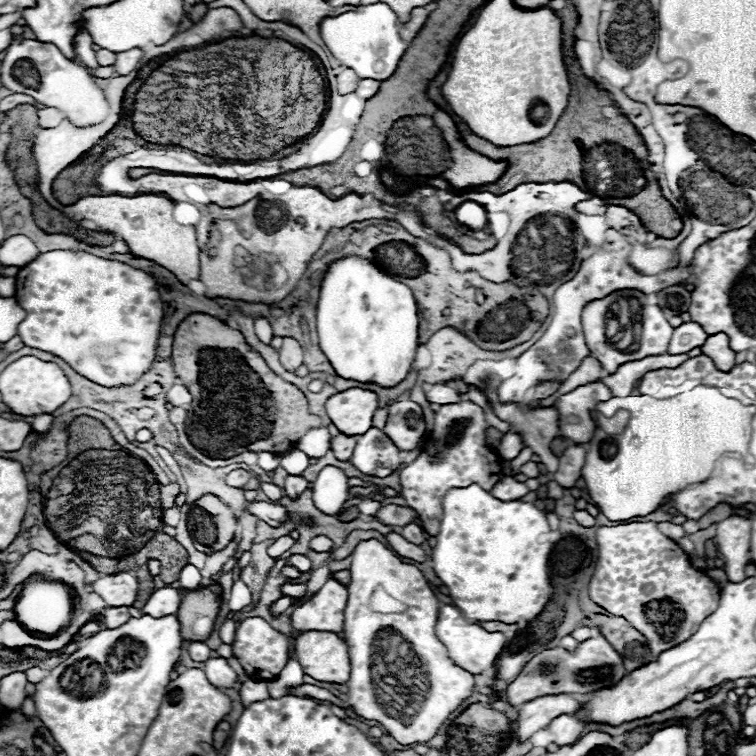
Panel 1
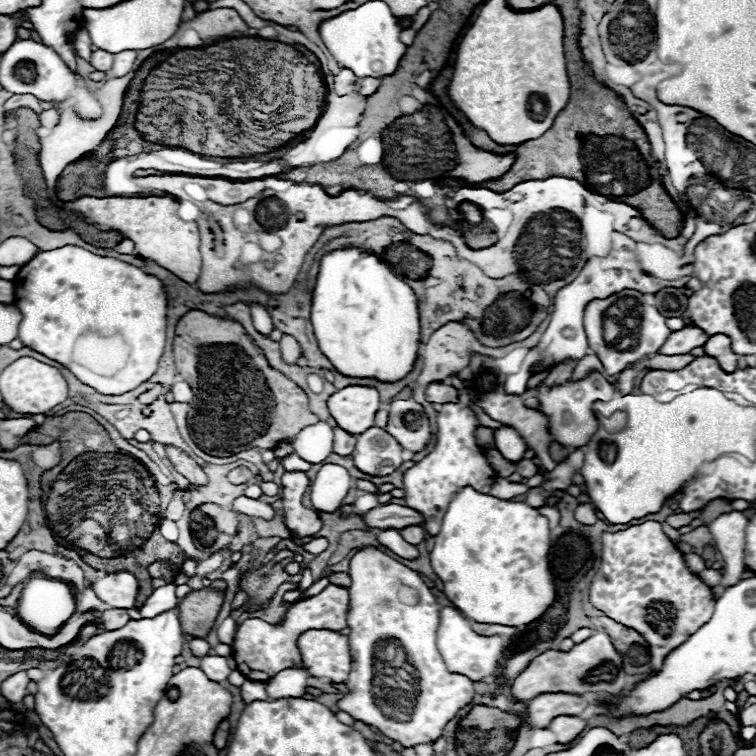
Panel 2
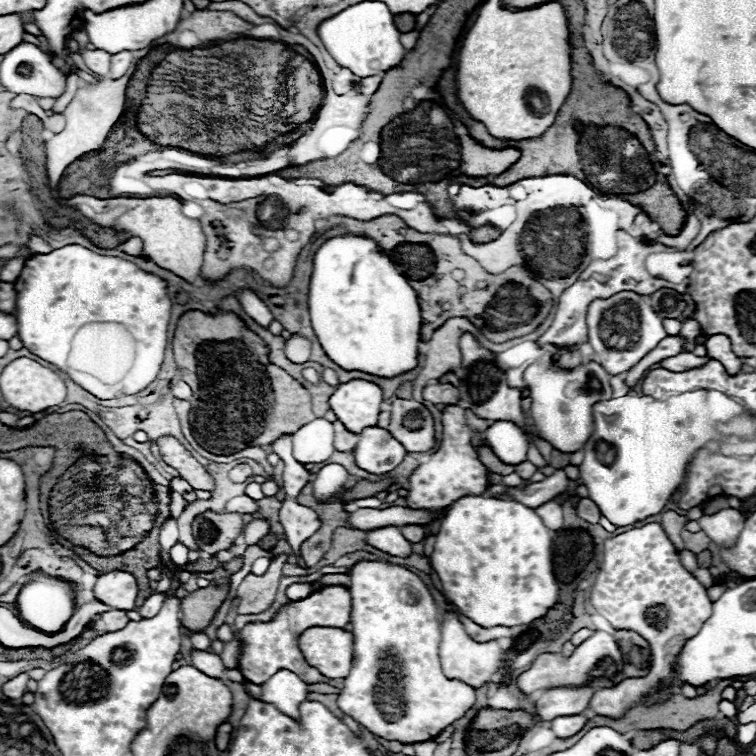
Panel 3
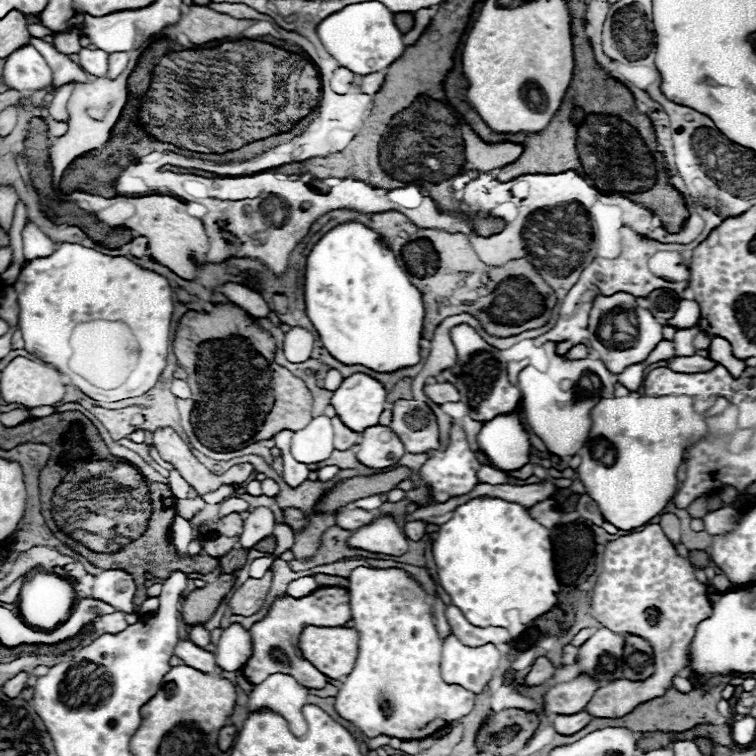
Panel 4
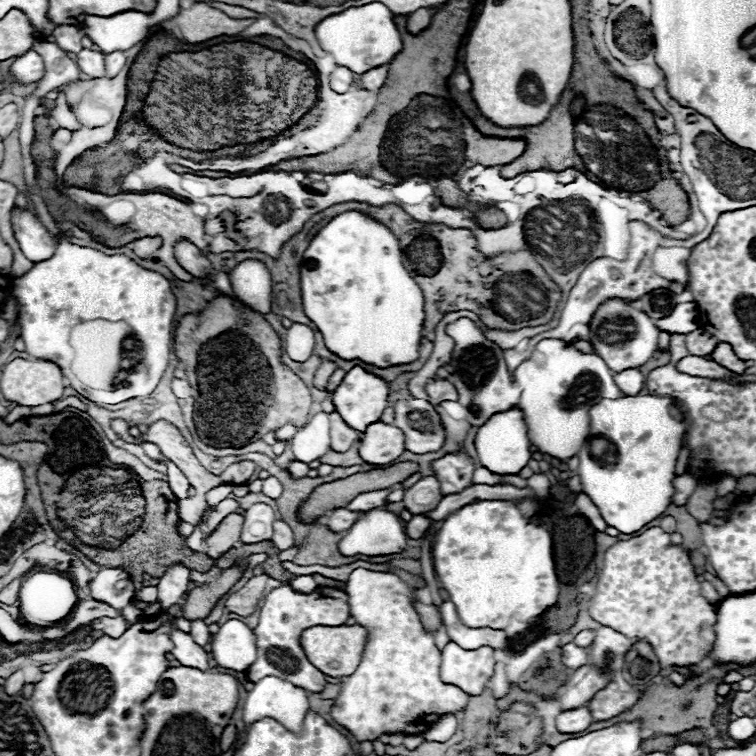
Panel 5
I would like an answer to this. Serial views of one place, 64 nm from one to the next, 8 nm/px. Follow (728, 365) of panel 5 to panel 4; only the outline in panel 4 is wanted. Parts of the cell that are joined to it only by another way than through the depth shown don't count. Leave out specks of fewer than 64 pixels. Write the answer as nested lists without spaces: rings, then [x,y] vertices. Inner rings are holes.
[[[714,336],[712,342],[710,342],[710,358],[718,364],[722,364],[732,376],[740,376],[746,368],[746,364],[742,360],[738,360],[734,354],[732,354],[732,346],[728,340],[722,340],[720,336]]]

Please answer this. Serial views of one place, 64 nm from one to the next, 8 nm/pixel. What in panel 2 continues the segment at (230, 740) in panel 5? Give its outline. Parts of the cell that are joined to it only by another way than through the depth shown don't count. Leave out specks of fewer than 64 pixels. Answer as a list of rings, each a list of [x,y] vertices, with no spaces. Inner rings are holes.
[[[224,720],[224,722],[218,724],[218,728],[216,728],[216,732],[214,732],[214,746],[216,746],[218,750],[226,748],[228,738],[230,738],[230,724]]]

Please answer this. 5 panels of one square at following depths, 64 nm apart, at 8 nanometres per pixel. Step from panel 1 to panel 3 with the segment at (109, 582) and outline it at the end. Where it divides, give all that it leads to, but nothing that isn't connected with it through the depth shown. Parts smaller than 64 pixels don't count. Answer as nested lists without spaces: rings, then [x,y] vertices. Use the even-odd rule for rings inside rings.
[[[114,570],[98,576],[94,586],[94,596],[114,610],[134,610],[134,600],[138,594],[136,578],[130,572]]]

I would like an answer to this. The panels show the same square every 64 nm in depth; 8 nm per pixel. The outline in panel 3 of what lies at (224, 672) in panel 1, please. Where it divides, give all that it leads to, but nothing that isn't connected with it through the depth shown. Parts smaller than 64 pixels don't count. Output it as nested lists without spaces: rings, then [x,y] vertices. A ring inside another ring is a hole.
[[[192,650],[192,662],[200,672],[206,672],[206,676],[214,676],[214,678],[222,678],[226,672],[226,666],[222,662],[222,658],[218,654],[212,652],[198,652]]]

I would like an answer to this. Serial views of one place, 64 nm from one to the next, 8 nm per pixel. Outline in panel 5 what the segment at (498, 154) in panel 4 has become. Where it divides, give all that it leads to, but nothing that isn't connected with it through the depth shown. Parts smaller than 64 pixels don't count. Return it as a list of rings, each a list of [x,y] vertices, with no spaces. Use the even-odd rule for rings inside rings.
[[[470,120],[462,124],[462,134],[466,142],[466,160],[470,166],[502,166],[516,160],[524,148],[524,140],[508,140],[508,138],[488,138],[482,136]]]

